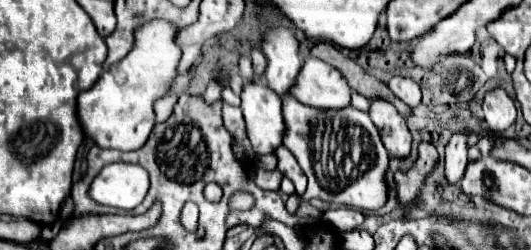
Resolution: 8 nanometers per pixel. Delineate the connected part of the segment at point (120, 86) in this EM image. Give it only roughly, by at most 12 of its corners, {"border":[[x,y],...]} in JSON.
{"border":[[150,19],[78,95],[102,149],[140,149],[178,77],[178,27]]}

